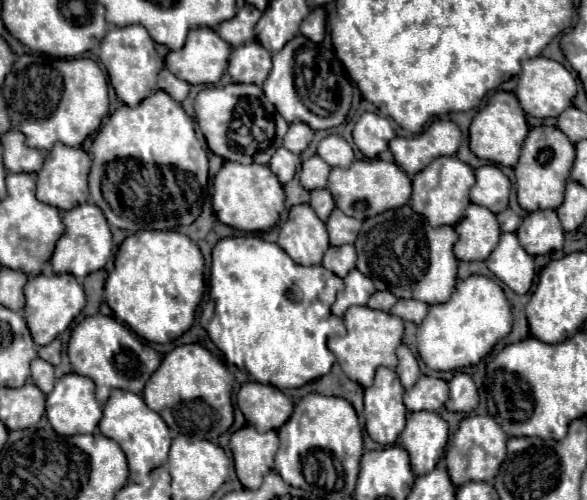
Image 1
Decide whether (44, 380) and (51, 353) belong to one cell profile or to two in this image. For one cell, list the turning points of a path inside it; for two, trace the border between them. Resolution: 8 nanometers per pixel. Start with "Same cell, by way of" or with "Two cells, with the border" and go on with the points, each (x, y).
Two cells, with the border (37, 357), (40, 357), (42, 360), (46, 360), (48, 364), (52, 364), (52, 366), (55, 367)

